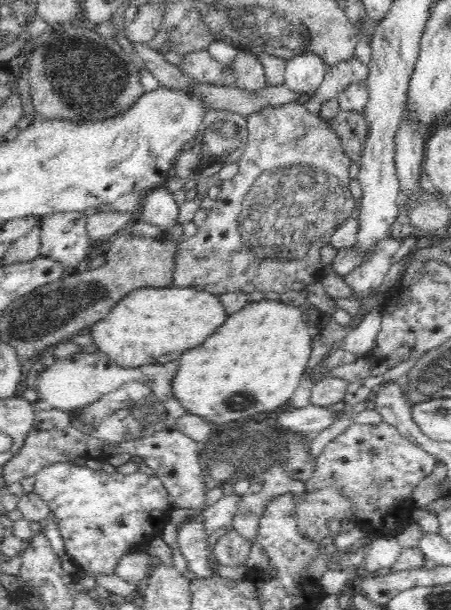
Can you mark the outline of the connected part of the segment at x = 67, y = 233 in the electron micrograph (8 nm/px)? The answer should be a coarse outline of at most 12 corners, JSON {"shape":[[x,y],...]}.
{"shape":[[84,211],[45,216],[40,256],[65,276],[83,270],[93,243]]}

